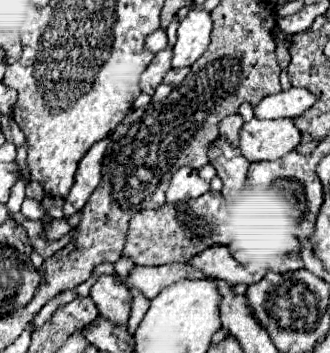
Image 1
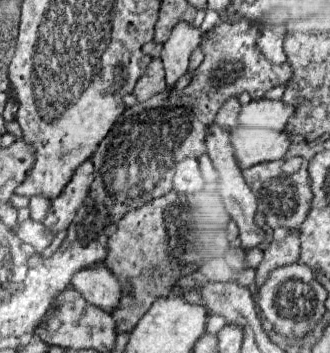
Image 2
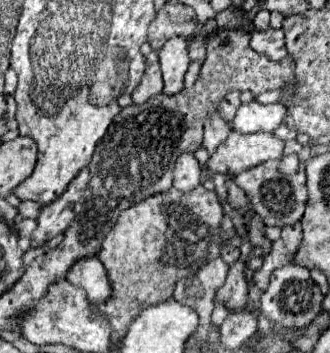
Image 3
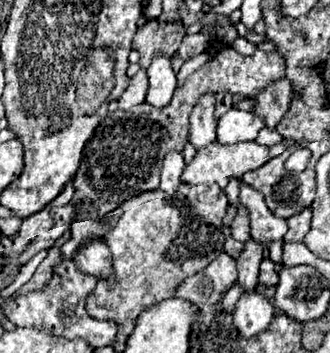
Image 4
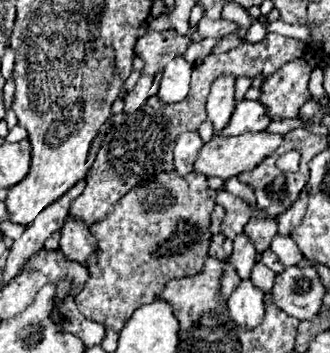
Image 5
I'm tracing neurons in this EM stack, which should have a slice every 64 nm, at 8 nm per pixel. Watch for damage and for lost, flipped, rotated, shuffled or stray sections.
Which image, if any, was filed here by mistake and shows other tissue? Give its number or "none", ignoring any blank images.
none

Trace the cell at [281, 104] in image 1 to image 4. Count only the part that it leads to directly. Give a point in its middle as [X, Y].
[237, 126]

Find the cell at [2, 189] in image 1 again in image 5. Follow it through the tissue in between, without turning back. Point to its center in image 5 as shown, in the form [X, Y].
[8, 167]

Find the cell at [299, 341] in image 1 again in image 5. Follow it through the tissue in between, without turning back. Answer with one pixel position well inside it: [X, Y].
[298, 291]

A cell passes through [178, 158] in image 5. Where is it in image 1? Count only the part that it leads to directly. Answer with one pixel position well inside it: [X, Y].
[187, 184]

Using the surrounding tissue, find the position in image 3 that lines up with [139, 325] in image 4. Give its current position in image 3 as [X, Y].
[128, 330]

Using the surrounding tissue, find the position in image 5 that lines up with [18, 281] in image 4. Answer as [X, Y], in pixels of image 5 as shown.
[12, 279]

